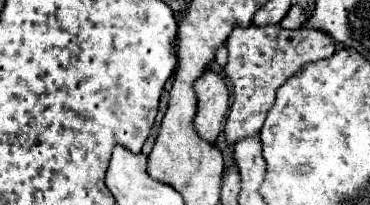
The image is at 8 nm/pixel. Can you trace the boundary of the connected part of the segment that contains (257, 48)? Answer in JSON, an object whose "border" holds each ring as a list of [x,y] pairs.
{"border":[[[250,25],[246,29],[234,27],[232,35],[226,41],[226,47],[230,55],[224,73],[228,81],[234,83],[234,103],[230,107],[224,127],[228,143],[236,143],[248,135],[258,135],[270,107],[274,105],[278,87],[284,85],[288,77],[298,73],[308,61],[332,57],[336,51],[334,39],[324,35],[322,31],[310,29],[286,31],[280,25],[266,27]]]}

